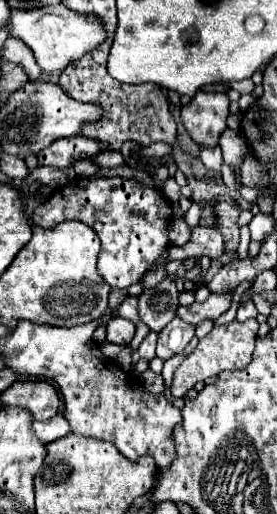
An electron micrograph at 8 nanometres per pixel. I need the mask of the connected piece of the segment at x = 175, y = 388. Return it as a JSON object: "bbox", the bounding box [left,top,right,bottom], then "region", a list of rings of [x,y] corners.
{"bbox":[172,320,258,398],"region":[[[246,320],[244,324],[240,322],[230,322],[230,324],[216,324],[204,338],[200,338],[198,346],[182,360],[182,364],[176,368],[174,372],[174,380],[172,380],[172,398],[184,398],[188,394],[188,390],[194,388],[194,384],[210,378],[210,376],[218,376],[224,370],[242,370],[242,366],[246,366],[246,362],[250,362],[250,354],[254,350],[254,342],[256,342],[256,332],[258,332],[258,322],[256,320]]]}

